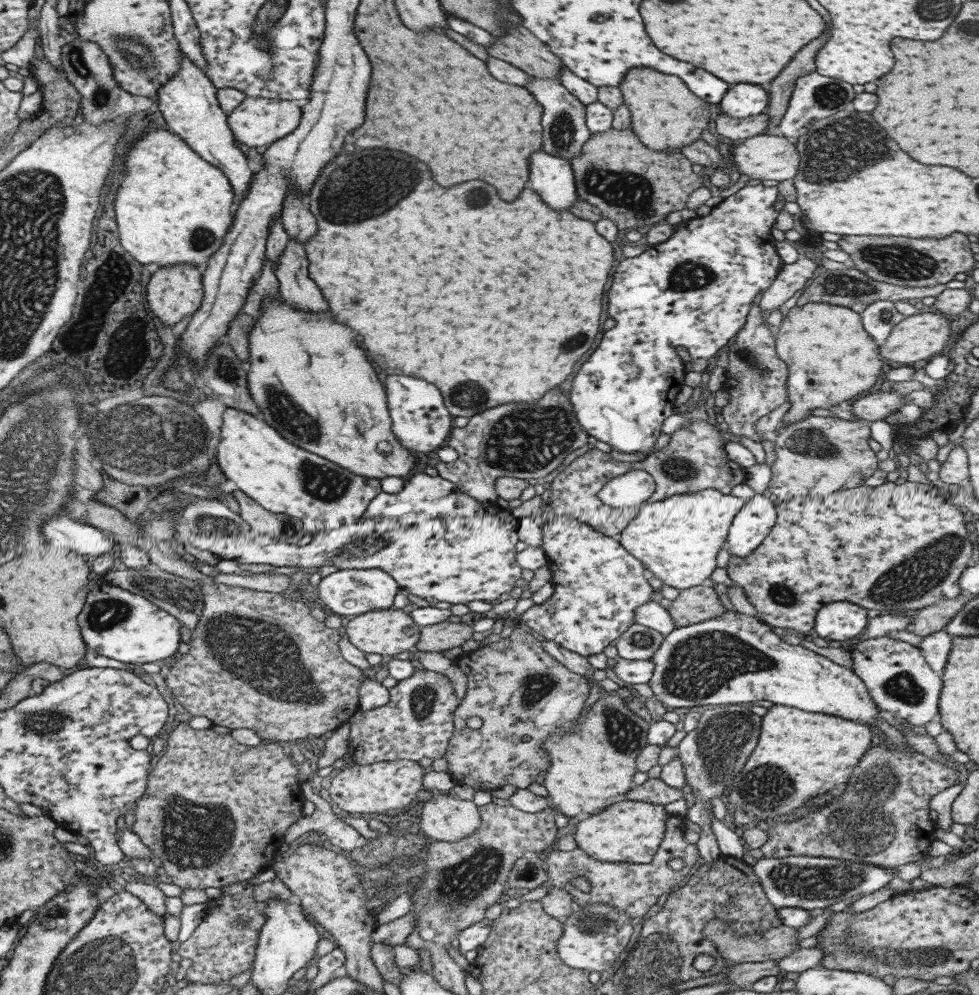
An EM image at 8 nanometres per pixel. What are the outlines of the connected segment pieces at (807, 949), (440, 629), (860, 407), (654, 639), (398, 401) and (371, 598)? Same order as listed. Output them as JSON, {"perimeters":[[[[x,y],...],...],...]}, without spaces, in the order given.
{"perimeters":[[[[812,936],[811,938],[803,939],[799,942],[799,947],[777,960],[777,965],[782,972],[804,972],[809,968],[821,966],[821,960],[823,959],[823,950],[815,948],[816,944],[820,942],[818,936]]],[[[444,621],[421,627],[419,641],[415,644],[424,652],[442,653],[443,650],[461,647],[466,640],[472,638],[473,629],[466,623]]],[[[883,389],[874,394],[866,394],[858,397],[852,402],[852,414],[858,419],[869,423],[875,420],[884,420],[886,416],[896,412],[903,405],[910,404],[906,402],[905,396],[893,391]]],[[[634,623],[618,638],[616,648],[619,658],[626,660],[651,660],[664,640],[664,635],[652,628]]],[[[388,376],[384,388],[386,388],[388,398],[392,430],[406,450],[414,453],[433,453],[445,445],[454,427],[454,417],[444,406],[444,400],[438,388],[434,388],[428,382],[408,378],[408,376]]],[[[375,568],[339,569],[322,577],[317,587],[325,610],[340,616],[358,616],[371,611],[392,609],[396,593],[402,590],[390,574]]]]}

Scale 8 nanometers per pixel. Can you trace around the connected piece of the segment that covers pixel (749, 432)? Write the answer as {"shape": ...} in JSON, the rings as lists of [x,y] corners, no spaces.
{"shape":[[[763,292],[754,299],[746,323],[739,334],[736,334],[734,342],[730,347],[725,348],[730,364],[728,364],[727,378],[722,390],[728,392],[730,403],[721,410],[722,417],[729,425],[729,431],[732,434],[744,435],[758,442],[768,440],[769,437],[766,434],[759,434],[754,424],[788,401],[789,375],[787,365],[777,356],[776,339],[762,319],[764,310],[759,308],[762,294]]]}

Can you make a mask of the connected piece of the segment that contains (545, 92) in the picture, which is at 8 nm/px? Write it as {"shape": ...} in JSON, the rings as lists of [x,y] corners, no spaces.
{"shape":[[[531,77],[525,88],[543,106],[544,150],[552,156],[571,162],[581,153],[583,144],[592,136],[585,121],[585,104],[560,81],[551,78]]]}

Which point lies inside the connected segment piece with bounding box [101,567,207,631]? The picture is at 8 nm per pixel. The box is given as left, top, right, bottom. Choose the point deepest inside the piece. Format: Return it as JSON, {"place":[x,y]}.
{"place":[181,597]}

